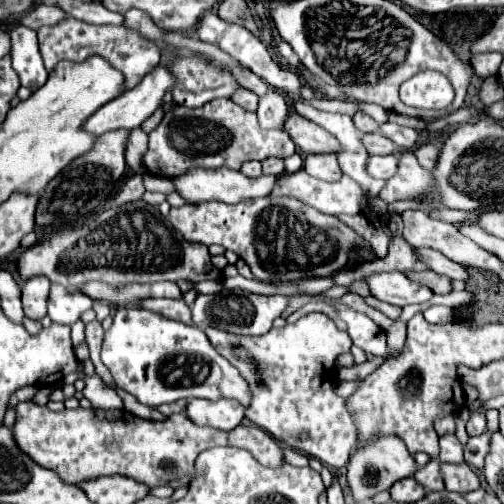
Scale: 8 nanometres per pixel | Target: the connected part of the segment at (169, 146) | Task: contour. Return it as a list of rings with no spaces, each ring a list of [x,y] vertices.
[[[213,99],[205,107],[199,109],[187,109],[187,107],[173,107],[169,113],[165,113],[163,121],[149,133],[149,151],[143,157],[143,163],[149,173],[159,177],[179,177],[189,167],[203,167],[203,169],[217,169],[217,167],[229,167],[229,169],[241,169],[245,161],[257,159],[263,161],[267,157],[289,157],[297,151],[295,143],[283,129],[263,129],[257,121],[257,113],[247,111],[233,103],[231,99]]]

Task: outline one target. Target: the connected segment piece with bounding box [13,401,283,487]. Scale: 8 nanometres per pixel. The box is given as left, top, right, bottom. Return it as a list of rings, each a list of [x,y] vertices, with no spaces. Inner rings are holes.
[[[31,401],[19,403],[13,425],[15,441],[35,463],[53,469],[65,483],[83,483],[105,475],[123,475],[137,479],[149,487],[171,485],[179,487],[193,479],[193,463],[205,449],[231,445],[247,449],[261,465],[279,467],[283,453],[279,443],[261,427],[239,425],[231,431],[201,427],[185,413],[173,413],[165,421],[147,421],[127,411],[103,409],[63,409],[59,413],[39,407]]]

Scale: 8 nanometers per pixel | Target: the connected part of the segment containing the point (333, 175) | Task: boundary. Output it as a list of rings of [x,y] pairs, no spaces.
[[[307,155],[303,167],[309,175],[323,181],[337,181],[341,177],[341,169],[337,165],[335,155]]]

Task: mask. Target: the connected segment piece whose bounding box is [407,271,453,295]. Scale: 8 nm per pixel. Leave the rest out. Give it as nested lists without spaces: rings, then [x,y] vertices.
[[[423,271],[423,273],[407,273],[413,281],[419,281],[419,283],[425,283],[427,287],[431,287],[433,293],[437,295],[447,295],[451,293],[451,279],[445,277],[445,275],[439,275],[435,271]]]

